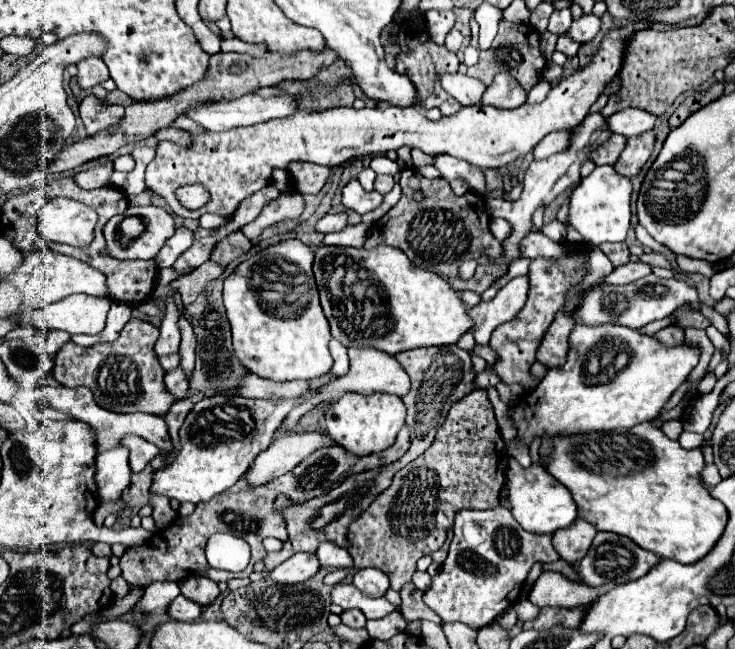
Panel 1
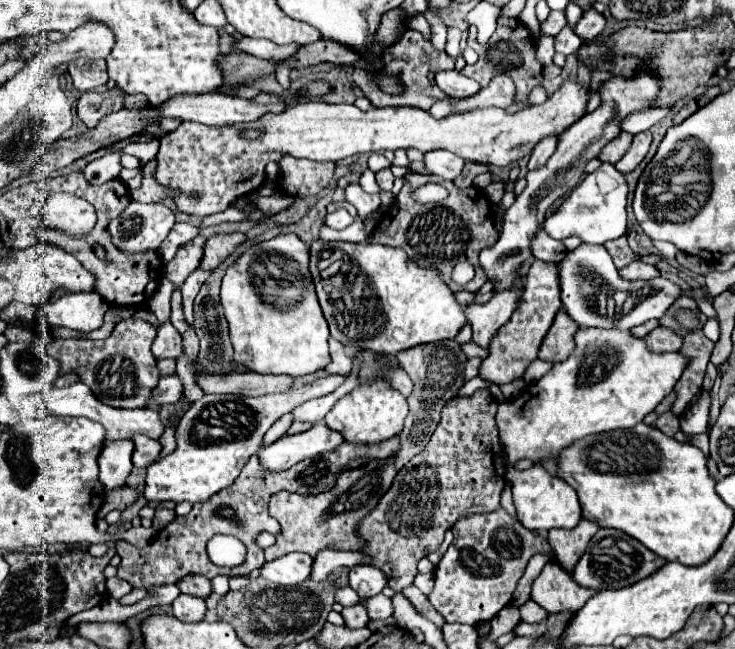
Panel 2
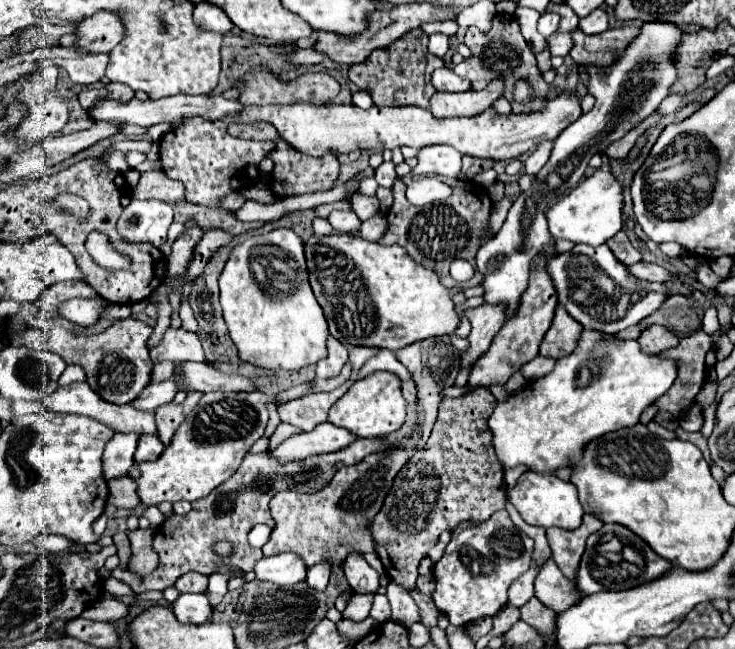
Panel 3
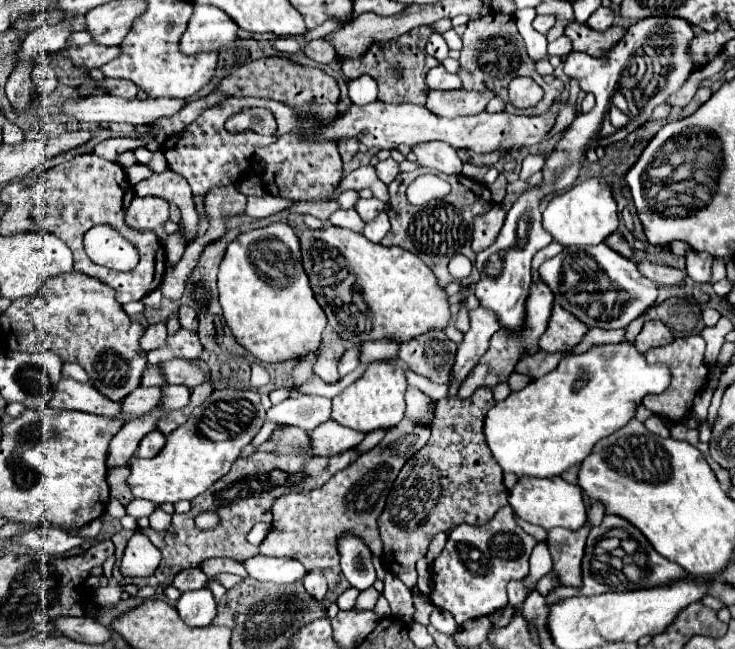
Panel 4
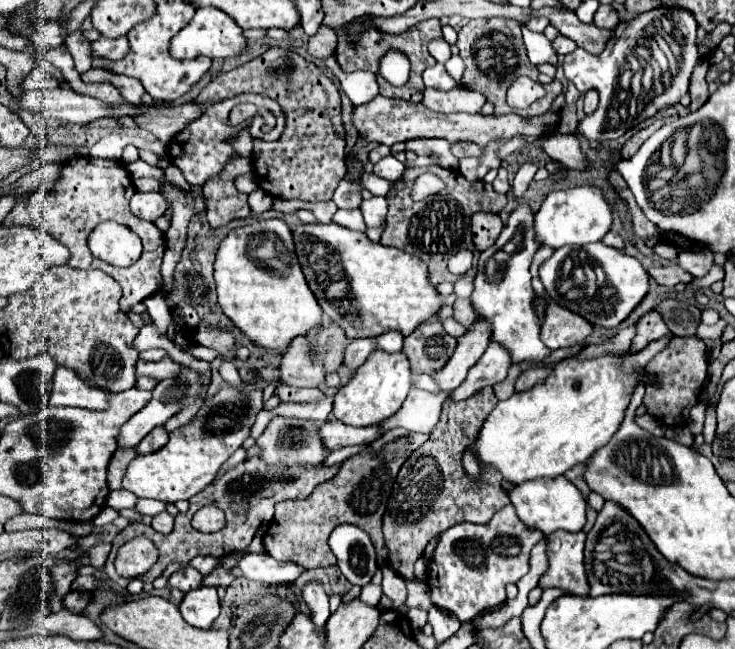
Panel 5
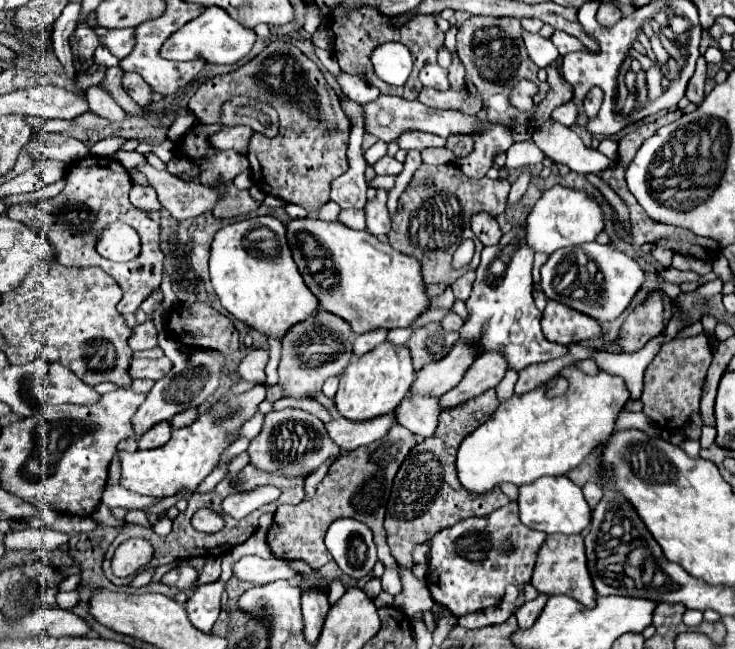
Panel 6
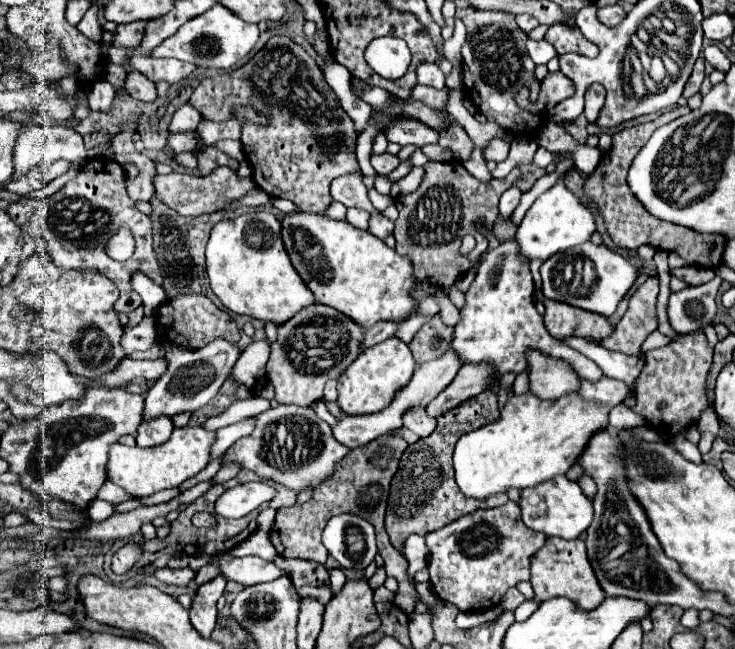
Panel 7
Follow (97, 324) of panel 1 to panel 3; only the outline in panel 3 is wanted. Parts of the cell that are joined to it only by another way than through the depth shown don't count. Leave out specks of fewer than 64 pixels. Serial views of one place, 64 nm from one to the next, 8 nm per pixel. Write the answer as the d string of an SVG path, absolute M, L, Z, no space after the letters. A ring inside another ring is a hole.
M82 298L82 300L68 300L60 306L60 316L70 320L76 326L94 326L98 322L102 302L94 298Z

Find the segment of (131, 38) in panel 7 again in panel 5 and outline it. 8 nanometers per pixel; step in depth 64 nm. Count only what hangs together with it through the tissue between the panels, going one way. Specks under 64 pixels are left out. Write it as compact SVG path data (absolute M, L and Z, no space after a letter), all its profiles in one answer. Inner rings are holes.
M122 36L120 40L104 40L98 38L90 44L92 58L106 58L106 60L120 60L128 54L128 38Z

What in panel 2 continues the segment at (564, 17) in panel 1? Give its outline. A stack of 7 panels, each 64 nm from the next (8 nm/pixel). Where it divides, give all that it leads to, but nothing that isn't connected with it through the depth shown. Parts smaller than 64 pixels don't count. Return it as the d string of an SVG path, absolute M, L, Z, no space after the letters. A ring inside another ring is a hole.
M552 10L550 16L548 16L548 20L542 22L540 30L544 34L548 34L548 36L556 36L564 26L566 26L566 14L564 12L558 12L558 10Z

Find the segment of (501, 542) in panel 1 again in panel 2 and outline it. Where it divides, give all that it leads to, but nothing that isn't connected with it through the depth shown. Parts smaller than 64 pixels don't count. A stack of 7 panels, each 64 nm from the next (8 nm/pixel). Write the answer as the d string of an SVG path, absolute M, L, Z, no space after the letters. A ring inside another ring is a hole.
M504 508L486 514L462 516L454 524L452 532L454 542L436 568L436 584L428 594L428 600L446 622L460 622L468 626L490 622L504 606L508 606L528 560L534 554L548 552L548 548L552 548L546 536L536 536L526 530Z

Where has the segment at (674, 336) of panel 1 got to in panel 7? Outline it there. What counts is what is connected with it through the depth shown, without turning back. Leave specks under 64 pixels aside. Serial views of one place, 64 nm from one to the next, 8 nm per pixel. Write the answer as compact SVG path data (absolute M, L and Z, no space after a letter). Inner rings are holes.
M648 278L630 298L630 308L618 322L612 336L602 340L600 344L608 350L616 350L622 354L640 352L642 342L648 338L648 334L652 334L658 328L656 298L658 298L658 280Z

